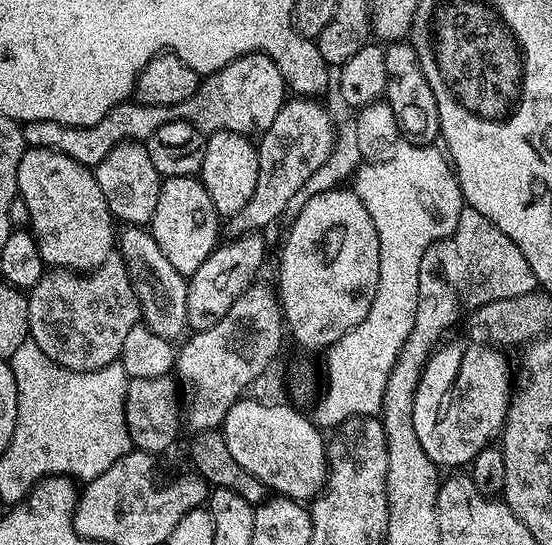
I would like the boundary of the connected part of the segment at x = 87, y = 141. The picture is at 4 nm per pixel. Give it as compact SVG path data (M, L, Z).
M251 52L248 56L229 62L221 70L204 75L193 98L180 104L149 106L124 102L109 110L101 122L84 128L65 126L61 122L29 122L22 125L23 143L27 148L52 148L61 154L69 154L73 162L94 166L118 144L124 144L126 140L145 142L159 132L161 126L176 122L193 124L203 134L236 132L251 138L267 132L269 126L273 126L273 118L277 118L288 92L277 62L263 52Z

